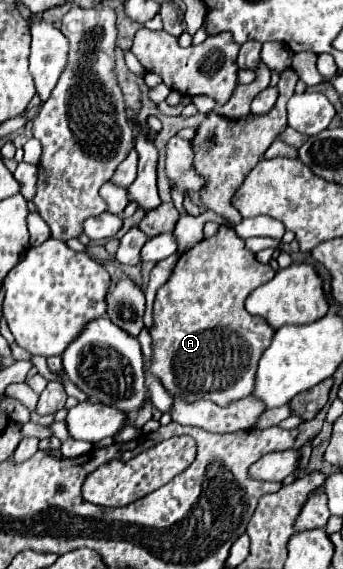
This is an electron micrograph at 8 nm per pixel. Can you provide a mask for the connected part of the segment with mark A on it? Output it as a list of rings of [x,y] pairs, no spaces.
[[[221,225],[217,235],[199,241],[193,249],[185,251],[171,277],[157,289],[153,303],[153,365],[151,373],[161,379],[171,395],[179,395],[193,403],[197,399],[209,399],[219,405],[227,405],[235,399],[243,399],[253,393],[253,379],[257,363],[263,351],[269,347],[275,329],[269,327],[261,317],[253,317],[245,311],[245,299],[251,291],[273,279],[275,271],[255,259],[255,253],[245,249],[245,241],[237,237],[233,227]]]

